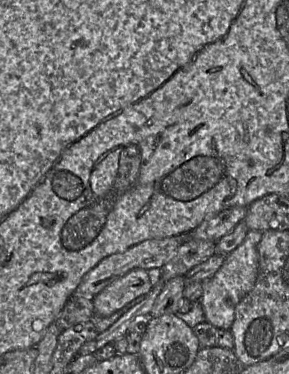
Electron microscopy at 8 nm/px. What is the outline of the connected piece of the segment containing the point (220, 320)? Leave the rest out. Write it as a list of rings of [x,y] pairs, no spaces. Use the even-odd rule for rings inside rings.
[[[249,230],[244,241],[225,257],[219,270],[202,281],[203,294],[199,301],[204,311],[205,321],[217,329],[231,328],[237,304],[254,287],[258,273],[258,244],[261,237],[262,232]]]

